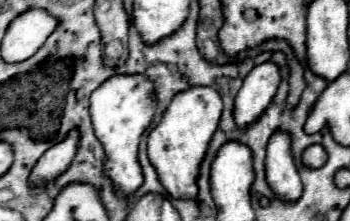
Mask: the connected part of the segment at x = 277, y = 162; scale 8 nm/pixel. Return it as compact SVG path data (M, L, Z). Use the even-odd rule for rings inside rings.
M275 132L275 136L271 136L265 166L267 184L271 186L277 198L287 202L295 202L301 198L303 186L289 150L289 136L285 132Z

